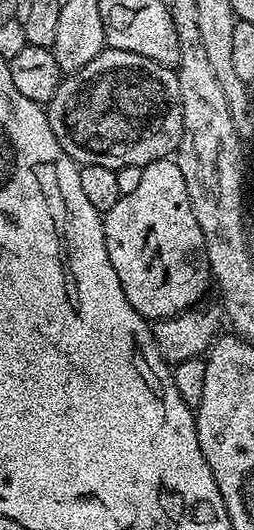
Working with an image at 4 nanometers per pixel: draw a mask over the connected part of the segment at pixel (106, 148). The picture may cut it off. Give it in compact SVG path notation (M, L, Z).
M104 47L103 52L97 54L97 58L93 58L93 62L89 62L89 66L81 66L81 70L64 75L63 80L57 86L57 94L53 94L53 98L45 106L45 111L49 118L49 126L53 126L53 134L57 134L57 142L61 142L65 154L69 154L72 160L80 166L92 164L93 166L109 166L116 170L124 170L123 168L139 170L155 160L168 159L169 154L178 149L183 137L183 103L176 69L166 64L153 62L141 54L133 54L129 50Z

